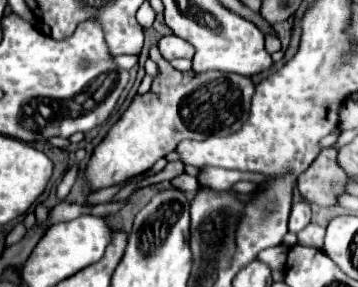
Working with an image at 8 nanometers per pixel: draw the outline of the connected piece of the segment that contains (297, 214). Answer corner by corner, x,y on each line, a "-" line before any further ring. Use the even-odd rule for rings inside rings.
298,201
294,203
294,209
290,213
290,223
288,223
288,229
292,233
300,233
312,219
312,211
310,211
310,205
306,201

